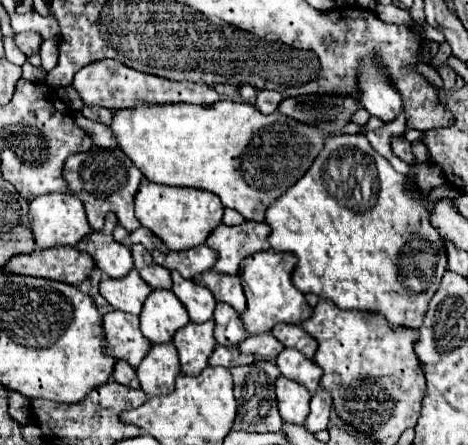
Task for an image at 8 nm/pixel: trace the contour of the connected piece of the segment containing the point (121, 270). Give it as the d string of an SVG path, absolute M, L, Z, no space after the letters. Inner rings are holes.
M107 213L103 229L85 235L79 241L77 249L89 253L95 259L95 265L109 277L123 277L133 269L133 259L131 251L113 239L115 225L117 217L113 213Z

